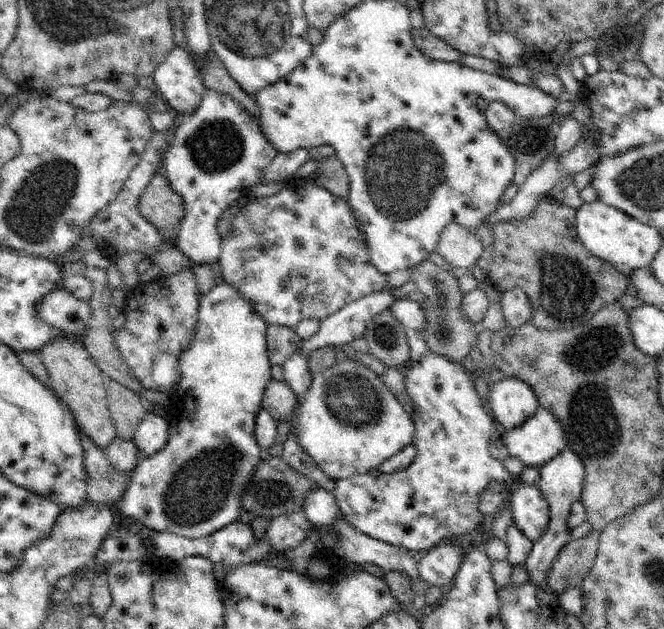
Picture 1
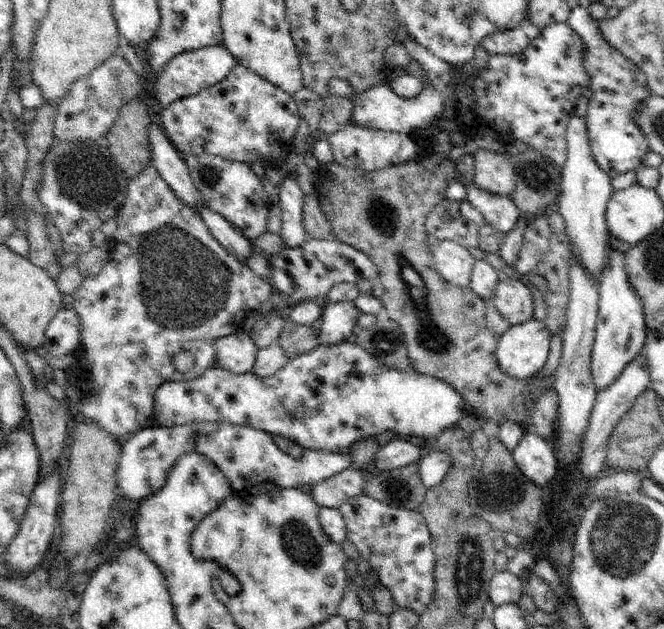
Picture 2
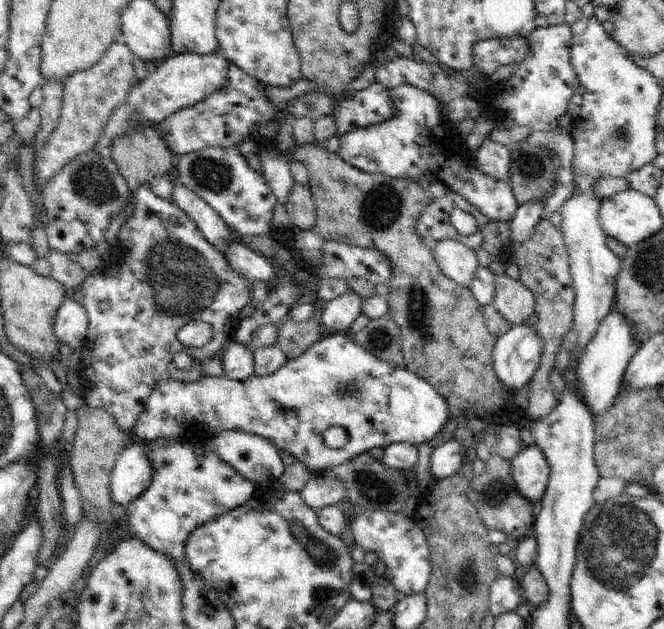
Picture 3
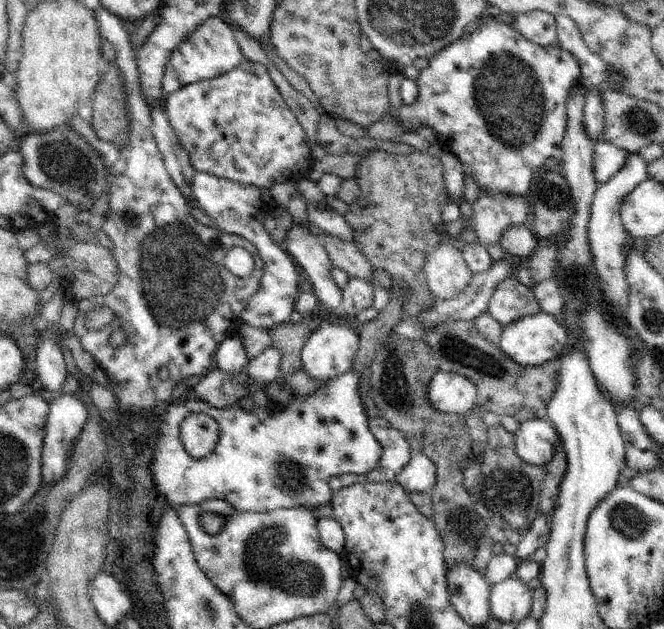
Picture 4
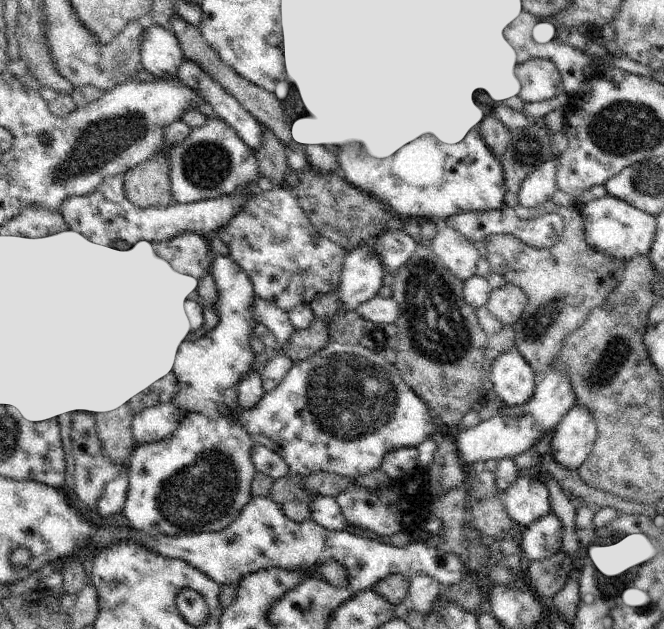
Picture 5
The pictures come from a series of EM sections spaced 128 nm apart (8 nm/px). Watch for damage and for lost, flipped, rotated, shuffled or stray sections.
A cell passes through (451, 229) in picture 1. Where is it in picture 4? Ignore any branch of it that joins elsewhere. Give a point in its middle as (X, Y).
(447, 274)

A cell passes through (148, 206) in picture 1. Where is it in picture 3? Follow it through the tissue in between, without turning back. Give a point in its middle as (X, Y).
(143, 156)

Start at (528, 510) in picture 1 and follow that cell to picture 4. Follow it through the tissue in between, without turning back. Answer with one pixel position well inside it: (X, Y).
(536, 440)

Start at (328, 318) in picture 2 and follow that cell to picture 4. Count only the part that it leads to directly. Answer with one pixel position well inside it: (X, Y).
(332, 351)

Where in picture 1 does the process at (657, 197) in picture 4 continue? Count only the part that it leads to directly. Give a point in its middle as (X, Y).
(609, 234)

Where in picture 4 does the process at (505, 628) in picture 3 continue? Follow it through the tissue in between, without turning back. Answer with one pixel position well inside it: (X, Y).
(511, 599)

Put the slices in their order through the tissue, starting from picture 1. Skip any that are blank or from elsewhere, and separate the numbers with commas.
1, 5, 3, 2, 4

